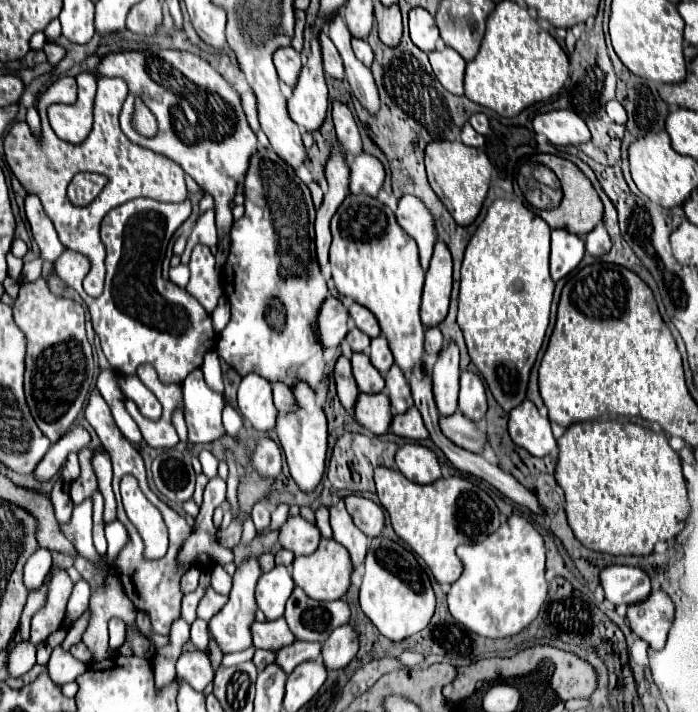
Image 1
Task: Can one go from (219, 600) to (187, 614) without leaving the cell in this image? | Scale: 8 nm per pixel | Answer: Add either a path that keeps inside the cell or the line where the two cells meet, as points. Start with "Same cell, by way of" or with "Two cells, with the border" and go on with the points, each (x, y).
Two cells, with the border (197, 618), (196, 609), (199, 605), (199, 600), (203, 598), (206, 587), (209, 587), (210, 585)

